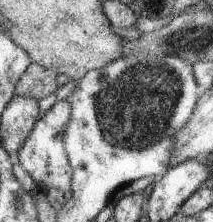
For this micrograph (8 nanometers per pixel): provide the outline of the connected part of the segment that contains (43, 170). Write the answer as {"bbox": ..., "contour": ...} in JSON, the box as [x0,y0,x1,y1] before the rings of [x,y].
{"bbox":[17,100,73,195],"contour":[[[67,100],[57,101],[44,116],[37,120],[31,134],[27,136],[27,140],[21,144],[17,152],[19,165],[28,172],[36,184],[35,191],[47,193],[53,189],[62,195],[71,189],[73,172],[63,142],[69,120],[71,120],[71,104]]]}

